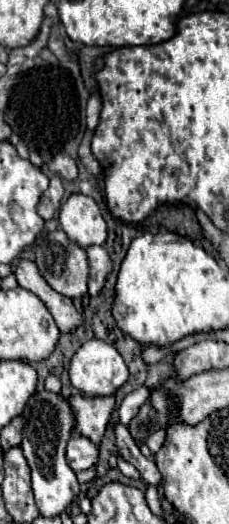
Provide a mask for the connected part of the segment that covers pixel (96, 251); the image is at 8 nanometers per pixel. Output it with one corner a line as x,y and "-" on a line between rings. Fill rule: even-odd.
88,247
86,249
88,259
90,259
90,281
88,281
88,291
92,297
100,295
104,289
104,283
108,281
108,275
112,273
112,259
104,247

